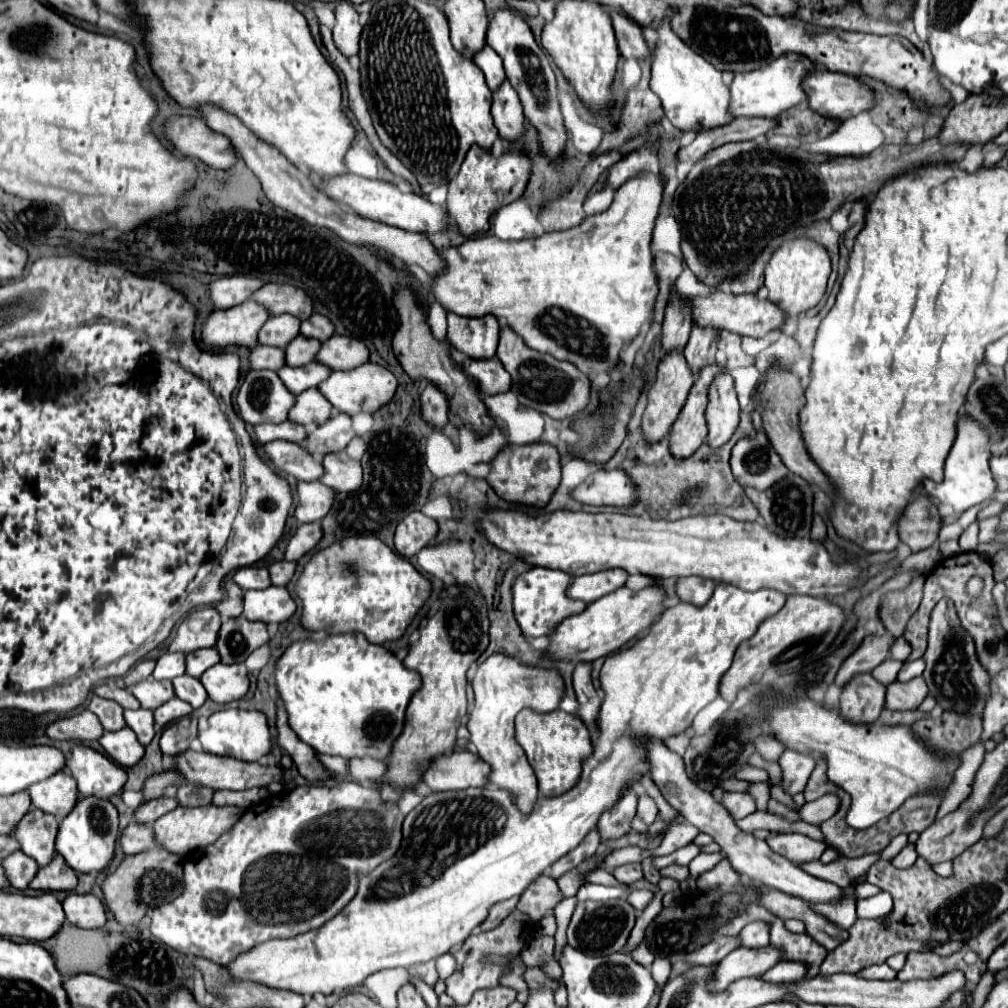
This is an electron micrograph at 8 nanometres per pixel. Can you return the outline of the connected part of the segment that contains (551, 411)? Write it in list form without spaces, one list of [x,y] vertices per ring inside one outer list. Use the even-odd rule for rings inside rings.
[[[502,326],[500,330],[500,342],[498,342],[498,354],[502,366],[512,376],[512,392],[518,396],[518,402],[526,408],[538,410],[542,414],[548,414],[550,418],[564,420],[574,418],[590,402],[590,380],[584,376],[574,364],[560,362],[548,354],[540,354],[530,350],[520,336],[516,336],[508,326]]]

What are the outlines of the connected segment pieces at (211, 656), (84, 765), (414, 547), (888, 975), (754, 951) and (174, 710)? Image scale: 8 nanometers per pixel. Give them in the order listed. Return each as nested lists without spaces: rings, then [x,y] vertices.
[[[214,648],[196,650],[186,656],[186,674],[190,674],[192,678],[200,678],[208,668],[212,668],[212,664],[218,662],[220,662],[220,654]]]
[[[74,746],[66,768],[76,778],[82,798],[96,796],[108,800],[122,790],[128,778],[122,766],[88,746]]]
[[[416,510],[416,512],[410,512],[396,526],[394,546],[402,556],[410,558],[410,556],[416,556],[424,546],[428,546],[428,542],[436,536],[436,532],[438,532],[436,520]]]
[[[878,964],[872,968],[864,968],[864,972],[860,972],[858,976],[864,976],[864,980],[894,980],[896,978],[896,970],[892,970],[888,964]]]
[[[772,944],[764,948],[736,948],[724,960],[718,962],[718,970],[714,972],[710,990],[722,992],[732,980],[748,978],[748,976],[762,976],[768,968],[780,962],[780,952],[772,948]]]
[[[172,698],[172,700],[168,700],[166,704],[162,704],[160,708],[154,710],[154,718],[156,718],[156,724],[160,728],[176,722],[178,718],[190,716],[190,714],[192,714],[192,708],[186,702],[182,702],[180,698]]]

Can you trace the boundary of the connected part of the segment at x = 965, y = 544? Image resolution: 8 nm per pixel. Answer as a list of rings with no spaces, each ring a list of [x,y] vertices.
[[[978,516],[978,520],[962,534],[962,550],[976,550],[978,548],[978,522],[982,520],[982,516]]]

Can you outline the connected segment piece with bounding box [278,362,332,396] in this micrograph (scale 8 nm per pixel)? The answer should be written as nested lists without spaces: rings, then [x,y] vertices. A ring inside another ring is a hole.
[[[310,362],[310,364],[300,366],[300,368],[284,366],[282,370],[278,370],[278,376],[286,384],[286,388],[298,396],[302,390],[308,390],[312,386],[316,388],[320,384],[320,380],[328,378],[328,372],[332,372],[332,368],[328,368],[320,362]]]

